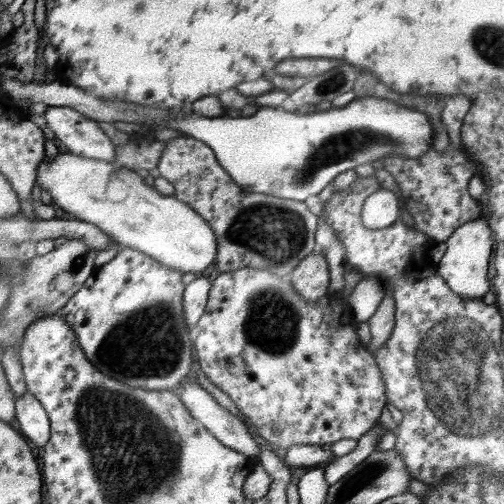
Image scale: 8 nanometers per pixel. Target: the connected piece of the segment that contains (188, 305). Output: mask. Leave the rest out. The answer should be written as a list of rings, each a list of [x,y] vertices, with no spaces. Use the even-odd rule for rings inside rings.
[[[212,276],[196,277],[184,287],[182,306],[184,308],[184,320],[190,329],[196,328],[198,321],[206,310]]]

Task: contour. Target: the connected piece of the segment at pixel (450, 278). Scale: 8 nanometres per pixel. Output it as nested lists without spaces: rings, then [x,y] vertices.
[[[484,218],[470,220],[459,226],[446,240],[447,249],[437,264],[437,273],[446,281],[448,288],[462,298],[480,298],[491,293],[491,280],[488,278],[490,256],[492,256],[493,232]]]

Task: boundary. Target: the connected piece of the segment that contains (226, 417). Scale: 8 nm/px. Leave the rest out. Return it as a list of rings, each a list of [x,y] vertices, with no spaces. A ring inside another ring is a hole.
[[[184,379],[180,385],[177,394],[181,402],[188,408],[188,412],[191,416],[202,424],[215,438],[225,445],[226,448],[230,448],[236,452],[242,453],[245,457],[258,463],[260,448],[255,440],[252,439],[248,432],[246,424],[243,420],[234,414],[230,413],[226,408],[220,406],[214,399],[214,396],[194,382],[189,382]]]

